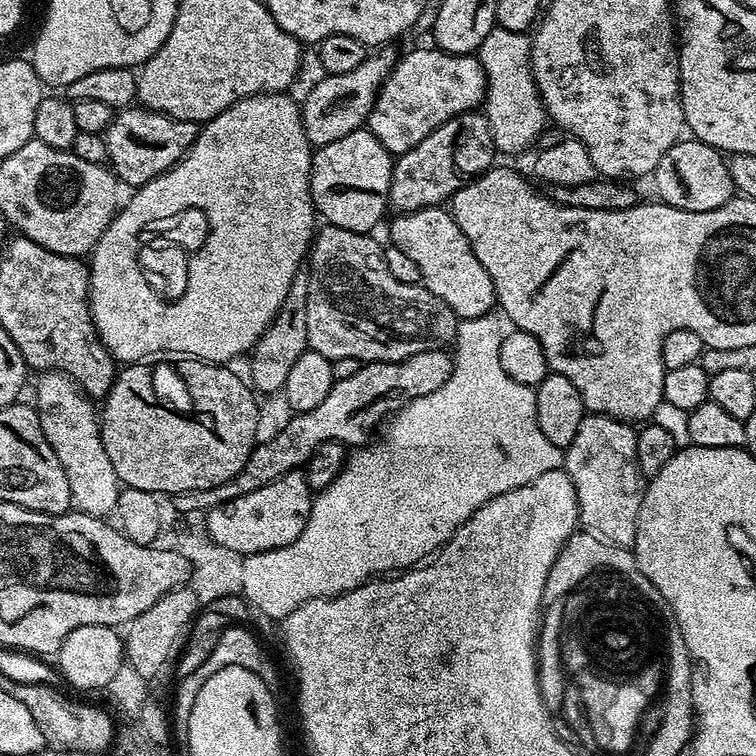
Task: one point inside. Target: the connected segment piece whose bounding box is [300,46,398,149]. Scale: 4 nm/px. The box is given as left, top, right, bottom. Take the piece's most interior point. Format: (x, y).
(337, 105)

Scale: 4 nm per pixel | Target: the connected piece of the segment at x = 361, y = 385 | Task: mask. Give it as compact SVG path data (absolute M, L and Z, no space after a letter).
M426 350L402 362L361 363L360 369L350 378L333 380L330 394L326 394L326 399L320 405L314 406L314 410L289 415L290 418L281 432L274 433L265 444L264 441L257 443L250 458L246 458L246 466L238 470L230 483L210 490L194 490L173 495L172 504L180 512L204 514L208 509L242 494L250 494L254 490L262 490L262 486L270 486L270 482L282 478L282 474L303 469L310 454L314 454L314 450L318 450L322 442L363 446L373 439L372 431L376 427L379 429L389 417L410 402L426 394L434 394L434 390L438 390L438 386L442 386L442 382L446 382L451 373L452 356L444 350Z

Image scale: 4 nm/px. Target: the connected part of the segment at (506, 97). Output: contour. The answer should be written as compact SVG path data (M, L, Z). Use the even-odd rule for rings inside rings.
M495 27L492 29L490 34L486 34L486 42L482 42L482 46L480 47L480 51L478 53L478 59L481 66L484 68L484 73L488 75L488 90L486 93L486 115L488 121L490 122L490 126L492 127L492 137L494 138L494 142L496 143L497 153L503 154L504 152L508 156L512 156L515 152L524 152L528 147L531 146L532 143L535 142L536 139L540 136L540 131L543 130L544 124L546 125L546 113L544 111L544 102L540 97L540 91L538 90L538 86L534 82L534 74L532 73L532 42L531 39L525 33L515 32L514 30L506 30L502 27Z

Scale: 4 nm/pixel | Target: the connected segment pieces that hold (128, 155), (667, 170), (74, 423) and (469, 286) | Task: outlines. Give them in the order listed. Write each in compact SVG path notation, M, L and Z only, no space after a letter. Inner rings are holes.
M129 106L113 115L112 124L103 133L108 164L121 185L129 184L129 189L135 190L176 165L196 140L197 131L195 120L175 120L165 112L152 112L143 106Z
M682 138L674 146L670 146L670 150L662 154L662 162L658 162L654 179L656 192L660 195L657 197L678 210L691 212L714 210L734 196L730 170L720 149L711 148L695 138Z
M48 370L37 376L40 377L36 380L34 407L40 419L42 434L46 442L50 442L50 450L58 454L62 470L66 470L66 482L70 482L75 511L101 518L111 517L116 511L122 485L102 446L98 412L92 409L93 401L63 372Z
M447 207L423 208L393 217L388 228L391 247L405 252L418 266L423 287L442 298L442 302L446 302L460 320L486 316L493 311L496 304L494 282L490 282L490 274L486 274L482 262L474 258L474 250L470 250L466 234L458 230L458 222L454 222Z

